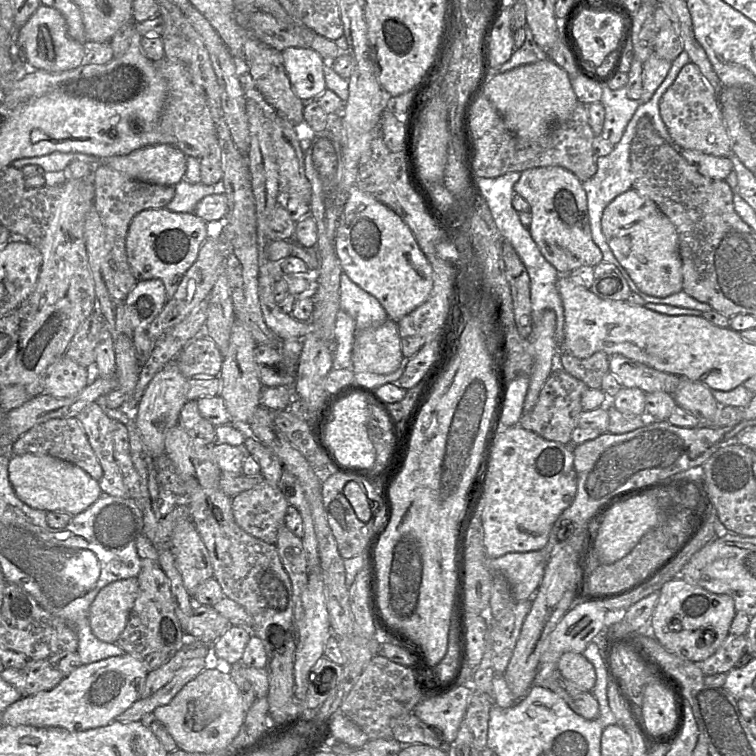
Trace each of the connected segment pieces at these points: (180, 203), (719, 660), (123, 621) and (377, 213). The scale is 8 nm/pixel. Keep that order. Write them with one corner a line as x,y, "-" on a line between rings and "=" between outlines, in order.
183,179
173,187
175,195
166,208
175,213
194,213
196,204
204,197
225,192
223,181
214,185
205,185
189,183
=
728,634
718,650
699,664
704,675
728,673
736,668
746,652
746,635
=
138,578
118,580
105,586
89,611
90,627
100,641
116,643
126,628
137,599
=
357,186
350,189
340,215
334,248
343,272
374,296
395,322
422,305
432,291
432,268
408,226
390,208

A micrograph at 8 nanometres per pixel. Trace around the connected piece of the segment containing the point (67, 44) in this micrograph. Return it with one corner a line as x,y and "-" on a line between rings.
40,5
24,26
15,32
15,48
18,47
22,58
31,66
57,73
77,68
82,64
87,46
71,38
67,31
67,24
63,15
55,8

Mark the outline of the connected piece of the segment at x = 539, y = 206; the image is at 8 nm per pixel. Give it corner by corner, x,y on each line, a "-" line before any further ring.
559,166
524,170
514,185
514,192
529,204
529,233
543,257
559,274
568,274
581,266
595,267
603,261
601,250
592,240
585,190
572,172

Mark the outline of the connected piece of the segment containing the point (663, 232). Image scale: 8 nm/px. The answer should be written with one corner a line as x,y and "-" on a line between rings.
631,188
604,209
601,230
607,244
636,286
645,294
664,298
682,291
682,262
675,226
654,201

